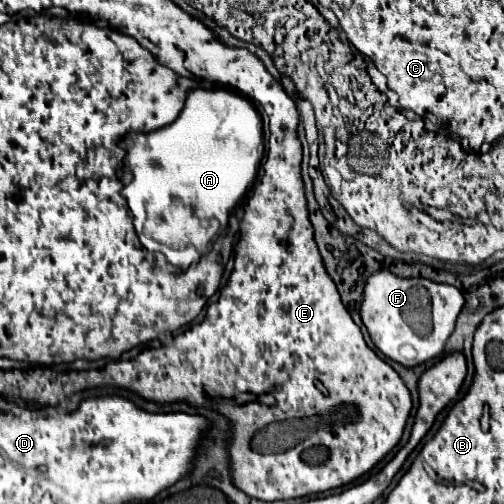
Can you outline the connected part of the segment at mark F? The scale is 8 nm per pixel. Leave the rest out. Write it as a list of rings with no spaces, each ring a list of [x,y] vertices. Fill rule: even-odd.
[[[382,268],[366,280],[360,316],[374,346],[384,356],[402,366],[418,366],[444,352],[444,344],[454,330],[462,306],[462,294],[450,284],[438,284],[426,278],[400,278]]]

